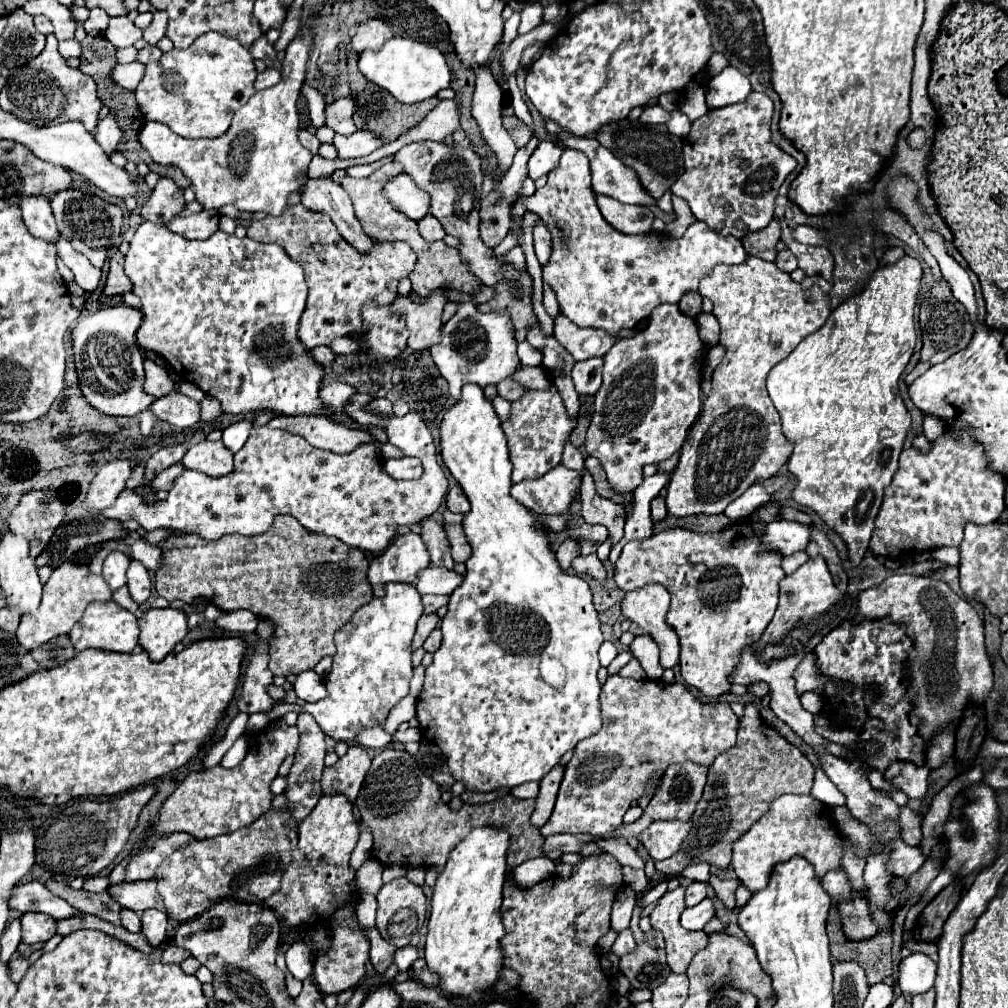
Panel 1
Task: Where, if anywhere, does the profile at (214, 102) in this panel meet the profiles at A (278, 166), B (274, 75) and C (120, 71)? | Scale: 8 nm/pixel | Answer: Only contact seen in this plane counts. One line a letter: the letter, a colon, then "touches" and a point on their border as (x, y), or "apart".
A: touches (201, 137)
B: touches (254, 82)
C: touches (141, 79)

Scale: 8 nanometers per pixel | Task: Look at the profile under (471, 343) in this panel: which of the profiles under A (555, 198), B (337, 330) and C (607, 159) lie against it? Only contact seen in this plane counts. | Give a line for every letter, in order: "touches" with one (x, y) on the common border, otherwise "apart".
A: apart
B: apart
C: apart

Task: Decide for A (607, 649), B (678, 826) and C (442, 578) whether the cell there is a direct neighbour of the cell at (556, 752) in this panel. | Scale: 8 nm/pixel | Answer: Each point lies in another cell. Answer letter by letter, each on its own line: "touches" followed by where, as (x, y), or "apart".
A: touches (597, 654)
B: apart
C: touches (458, 586)

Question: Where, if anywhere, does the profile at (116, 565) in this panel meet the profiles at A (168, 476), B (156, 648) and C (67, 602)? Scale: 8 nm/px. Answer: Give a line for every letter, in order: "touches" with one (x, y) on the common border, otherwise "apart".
A: apart
B: apart
C: touches (106, 583)

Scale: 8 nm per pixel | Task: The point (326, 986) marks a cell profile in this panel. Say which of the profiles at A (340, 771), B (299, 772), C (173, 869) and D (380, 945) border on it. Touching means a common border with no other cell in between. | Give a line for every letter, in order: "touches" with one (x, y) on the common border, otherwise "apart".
A: touches (342, 795)
B: touches (312, 809)
C: touches (287, 865)
D: touches (369, 943)

